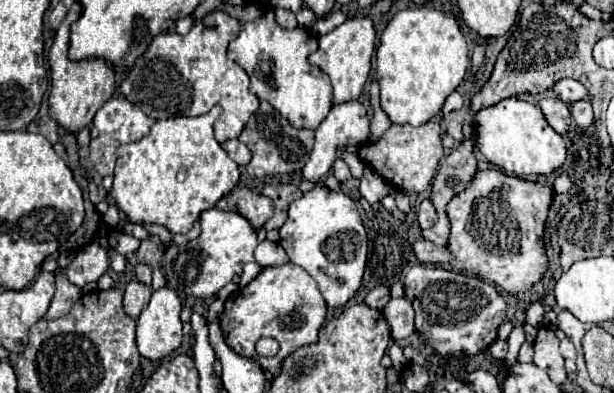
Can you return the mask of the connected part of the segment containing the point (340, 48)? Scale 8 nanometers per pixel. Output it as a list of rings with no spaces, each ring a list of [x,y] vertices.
[[[352,17],[346,19],[342,25],[338,25],[334,31],[318,39],[318,57],[312,57],[312,63],[318,65],[324,73],[328,73],[332,87],[334,87],[334,103],[358,99],[364,83],[370,73],[370,61],[376,45],[376,31],[370,17]]]

